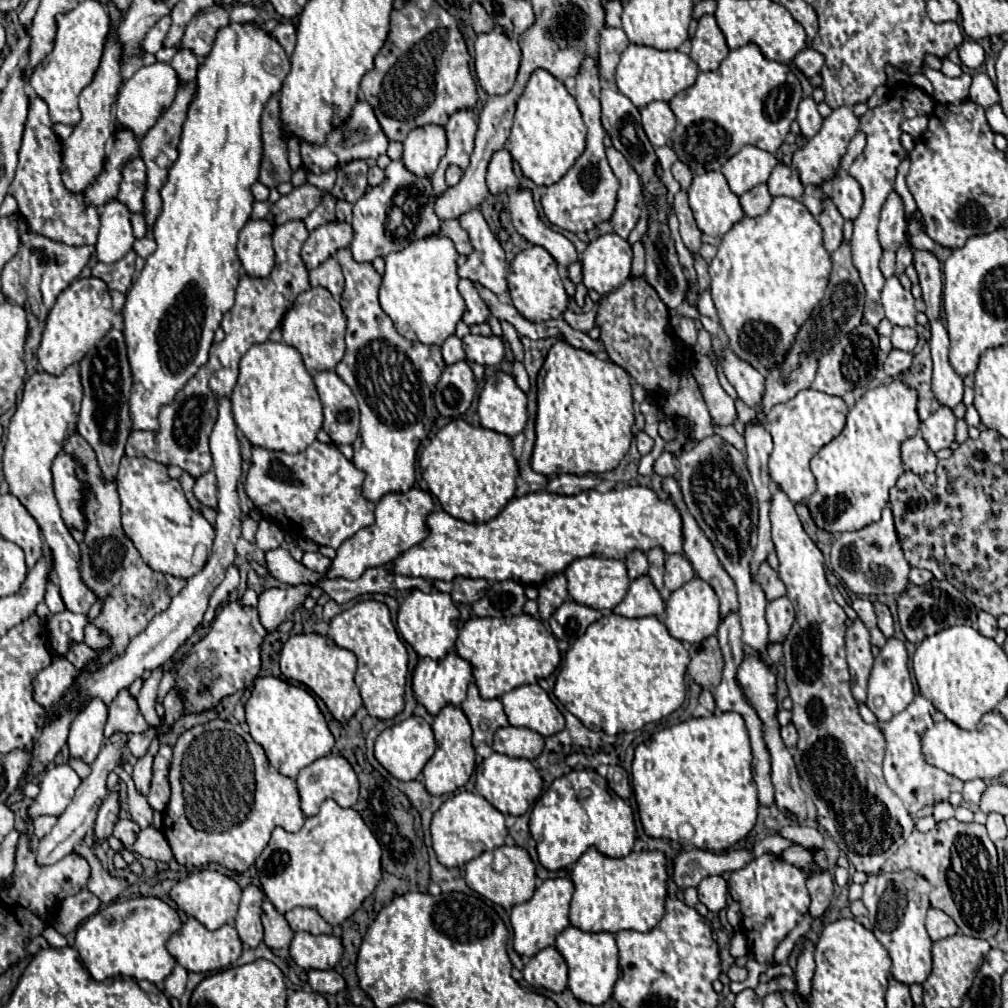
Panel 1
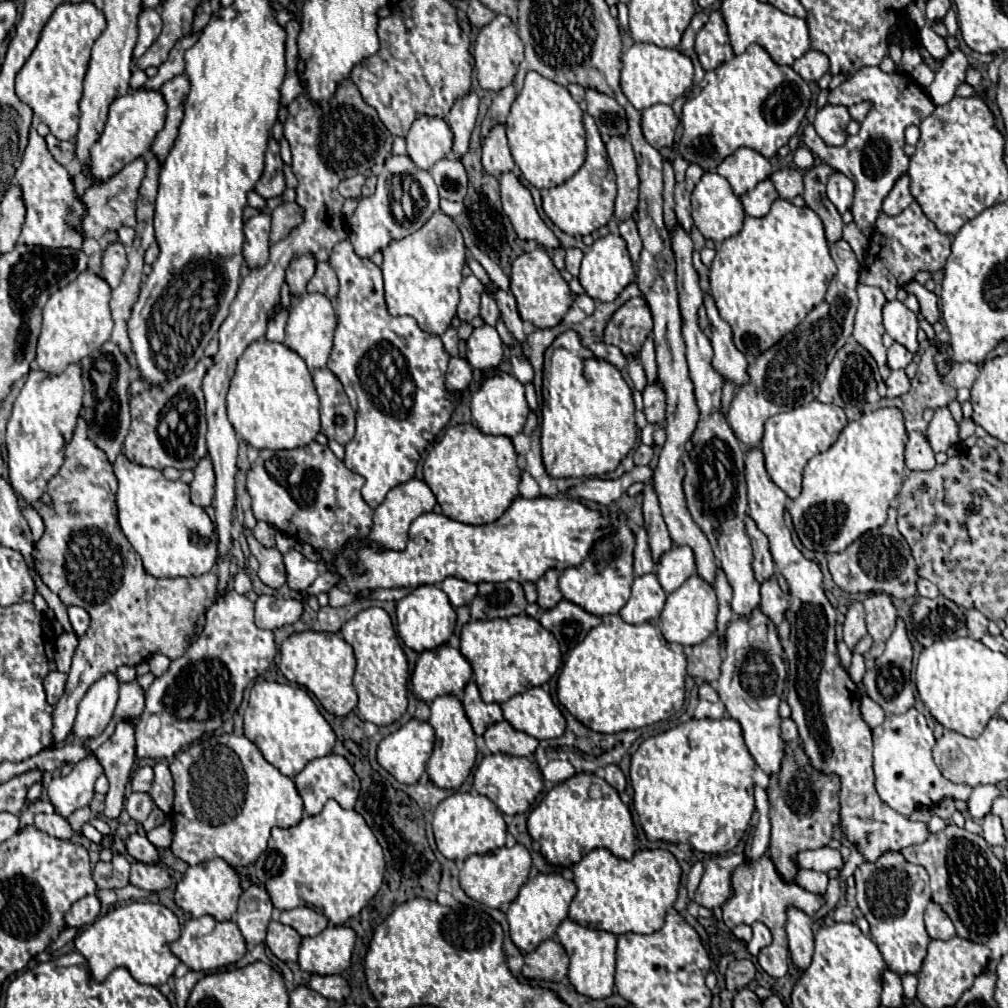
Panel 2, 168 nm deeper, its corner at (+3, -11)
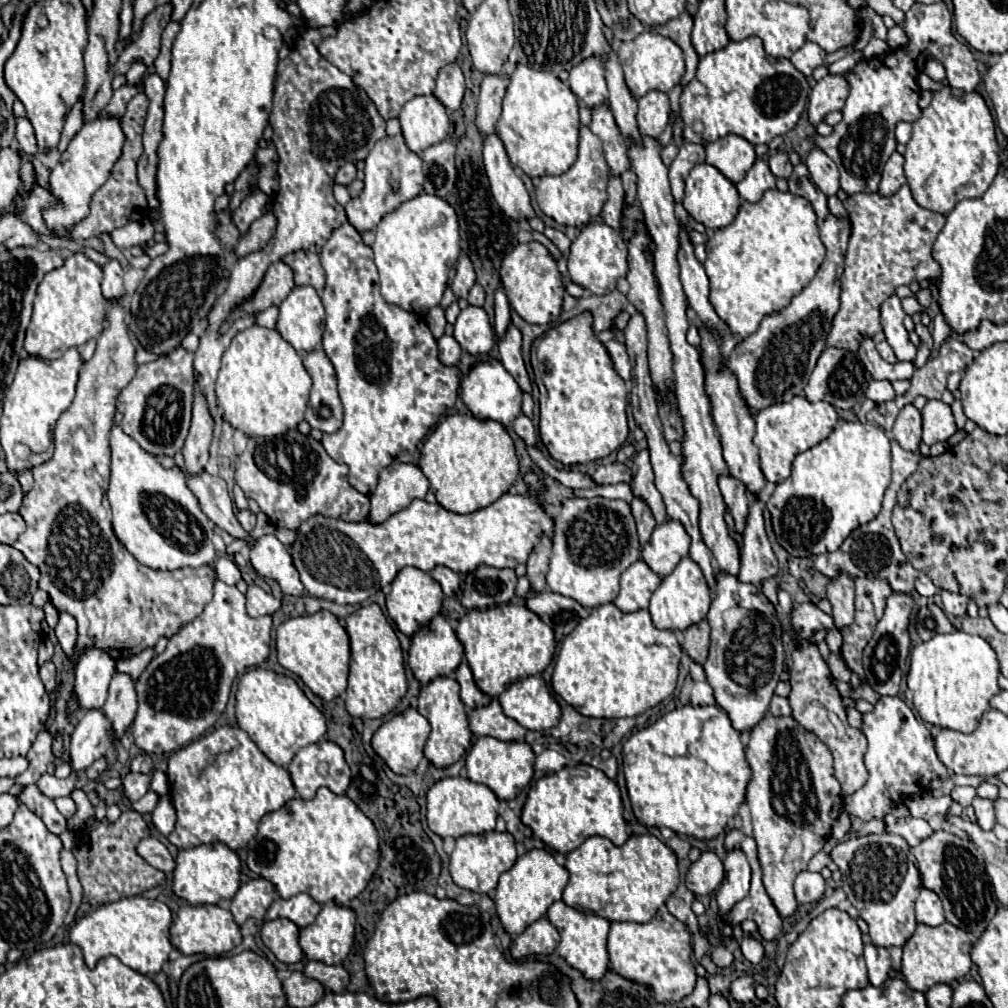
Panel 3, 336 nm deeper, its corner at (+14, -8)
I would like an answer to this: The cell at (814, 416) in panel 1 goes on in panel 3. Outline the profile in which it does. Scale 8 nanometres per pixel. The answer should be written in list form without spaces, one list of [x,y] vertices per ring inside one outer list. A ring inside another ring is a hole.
[[[794,397],[788,403],[774,403],[756,415],[754,443],[760,449],[760,467],[768,481],[780,483],[790,475],[792,461],[798,453],[824,441],[838,421],[836,409],[826,403],[810,403],[806,397]]]

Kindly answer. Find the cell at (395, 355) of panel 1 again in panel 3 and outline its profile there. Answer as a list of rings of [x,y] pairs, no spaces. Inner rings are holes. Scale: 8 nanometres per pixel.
[[[348,221],[332,231],[320,251],[320,263],[326,271],[326,289],[322,293],[326,327],[322,343],[336,369],[338,391],[344,405],[344,425],[336,433],[324,433],[322,445],[336,463],[346,463],[350,467],[350,485],[366,495],[376,487],[378,471],[390,465],[390,457],[414,457],[424,435],[448,409],[454,407],[460,385],[460,369],[440,363],[436,339],[422,315],[402,311],[398,305],[382,299],[372,249],[364,245],[360,233],[354,231]]]

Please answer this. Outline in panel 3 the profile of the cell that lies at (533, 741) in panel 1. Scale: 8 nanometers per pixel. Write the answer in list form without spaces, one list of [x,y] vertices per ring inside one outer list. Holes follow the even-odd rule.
[[[492,697],[486,707],[476,707],[474,711],[468,711],[468,723],[472,733],[478,737],[490,735],[502,741],[520,741],[526,733],[526,729],[518,721],[504,715],[496,697]]]

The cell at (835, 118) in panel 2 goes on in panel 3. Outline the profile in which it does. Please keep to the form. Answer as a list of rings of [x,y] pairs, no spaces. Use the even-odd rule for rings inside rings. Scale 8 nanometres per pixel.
[[[828,73],[826,77],[822,77],[810,93],[808,101],[810,121],[818,125],[826,113],[840,111],[844,107],[848,93],[850,93],[850,83],[846,83],[846,77],[842,73],[838,75]]]

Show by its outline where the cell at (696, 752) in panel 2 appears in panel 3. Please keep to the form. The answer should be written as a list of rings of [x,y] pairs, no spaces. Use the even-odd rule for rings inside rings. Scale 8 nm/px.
[[[680,705],[674,711],[668,711],[656,723],[636,731],[624,743],[622,765],[636,819],[646,827],[668,827],[696,839],[712,839],[724,831],[728,819],[734,817],[744,803],[746,785],[750,783],[750,765],[744,757],[740,733],[718,705]]]

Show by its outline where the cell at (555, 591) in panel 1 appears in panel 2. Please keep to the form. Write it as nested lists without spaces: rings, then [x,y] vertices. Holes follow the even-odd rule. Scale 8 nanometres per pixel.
[[[547,570],[539,580],[537,580],[537,604],[541,610],[551,610],[553,606],[557,606],[563,596],[559,592],[557,586],[557,578],[559,578],[559,570]]]

